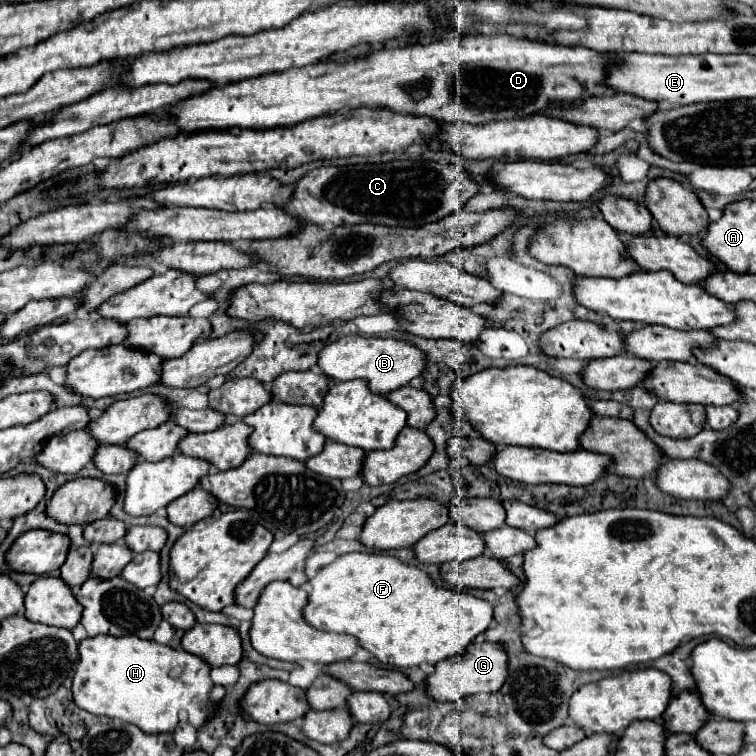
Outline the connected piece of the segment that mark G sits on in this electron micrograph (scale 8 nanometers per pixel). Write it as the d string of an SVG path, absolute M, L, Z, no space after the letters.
M471 642L467 646L465 654L461 652L457 656L445 658L435 666L435 672L431 676L427 676L427 680L425 680L425 692L431 700L437 700L437 702L449 700L449 702L461 704L461 700L465 696L471 696L477 692L497 692L501 688L501 684L505 682L505 676L507 676L507 656L505 656L505 650L501 648L501 644Z

